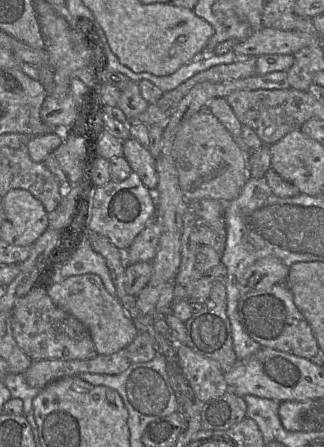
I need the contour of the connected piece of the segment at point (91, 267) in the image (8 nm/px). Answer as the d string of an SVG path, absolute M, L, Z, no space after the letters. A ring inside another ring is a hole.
M85 238L64 262L38 275L38 287L47 287L53 283L61 282L70 276L84 274L98 275L105 289L112 296L116 296L116 288L105 258L97 253Z

